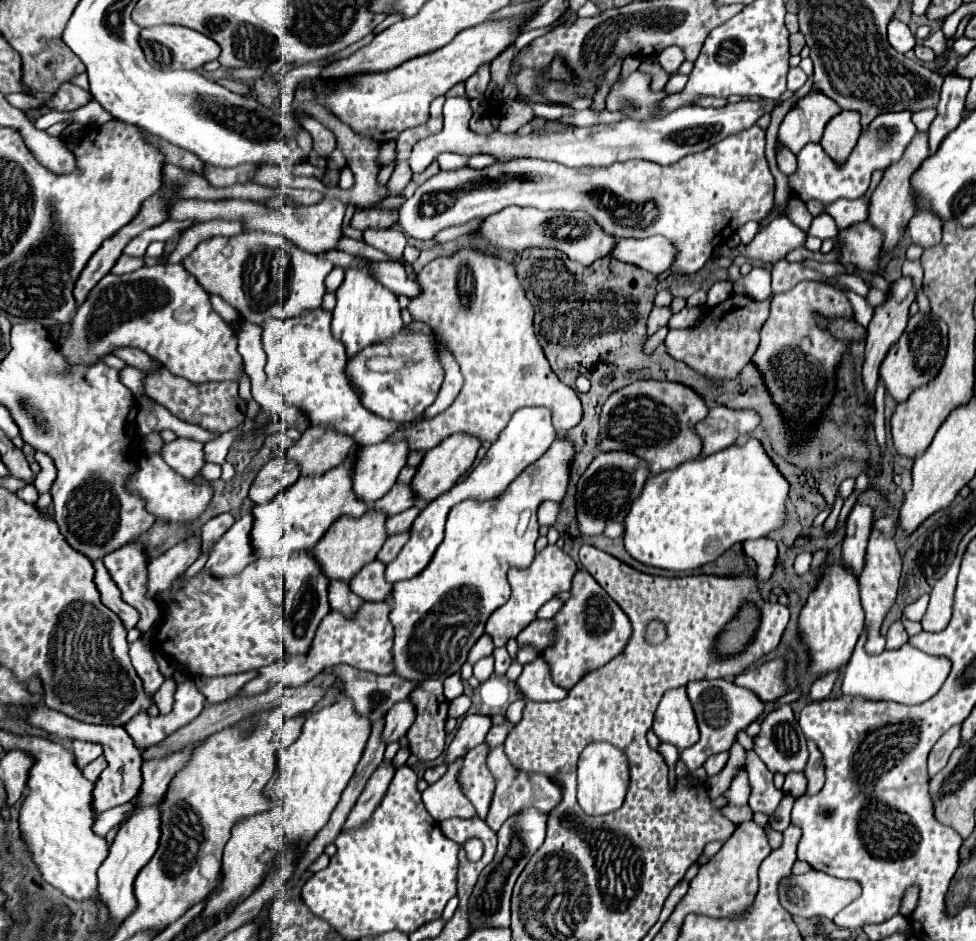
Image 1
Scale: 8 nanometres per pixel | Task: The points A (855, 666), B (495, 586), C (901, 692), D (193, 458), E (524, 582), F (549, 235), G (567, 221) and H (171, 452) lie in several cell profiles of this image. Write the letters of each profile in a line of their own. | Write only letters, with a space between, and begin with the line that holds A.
A C
B
D H
E
F G

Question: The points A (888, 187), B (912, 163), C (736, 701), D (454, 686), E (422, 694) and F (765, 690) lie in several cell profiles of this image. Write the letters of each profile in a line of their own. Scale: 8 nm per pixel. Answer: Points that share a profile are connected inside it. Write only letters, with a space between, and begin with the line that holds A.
A B
C
D
E
F

